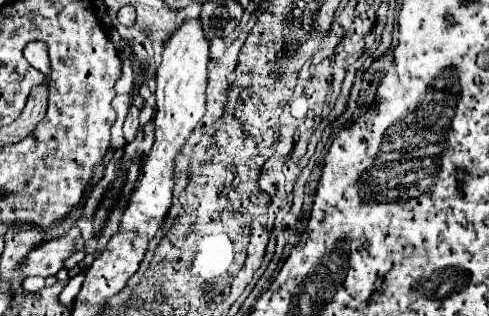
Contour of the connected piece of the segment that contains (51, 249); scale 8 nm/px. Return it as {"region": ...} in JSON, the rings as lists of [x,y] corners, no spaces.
{"region":[[[73,226],[63,238],[39,244],[39,248],[31,250],[29,256],[25,256],[19,272],[25,278],[27,276],[43,276],[43,278],[55,276],[65,266],[65,260],[73,254],[73,240],[77,236],[81,236],[81,230]]]}

